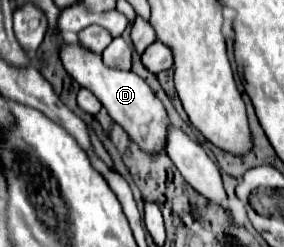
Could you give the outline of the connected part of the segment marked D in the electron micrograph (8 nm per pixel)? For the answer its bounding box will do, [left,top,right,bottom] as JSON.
[60,41,168,155]

